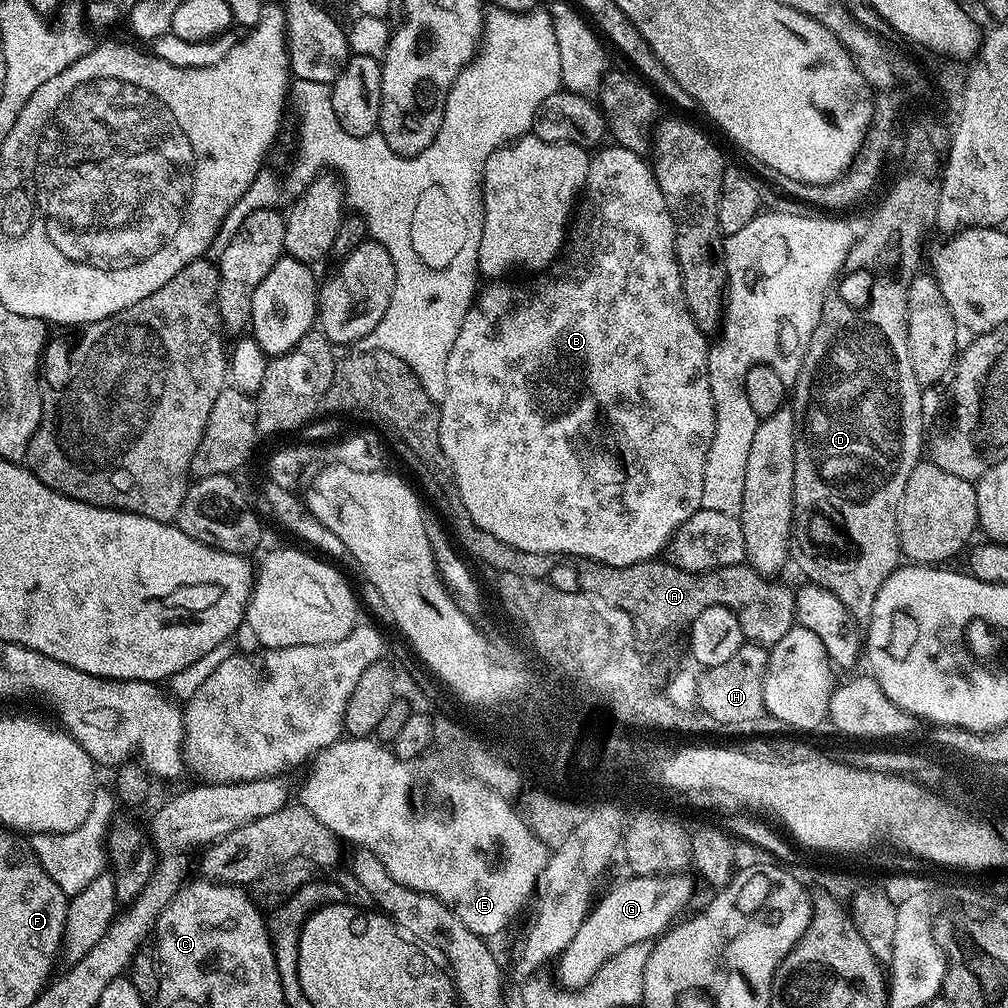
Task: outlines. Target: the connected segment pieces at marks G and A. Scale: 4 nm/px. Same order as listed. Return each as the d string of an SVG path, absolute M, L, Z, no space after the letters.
M629 875L628 880L614 885L600 901L597 899L591 905L582 926L578 926L578 934L574 934L570 946L566 946L566 950L558 957L557 964L560 965L556 968L556 976L564 987L561 989L585 988L594 978L594 974L598 974L598 970L602 970L602 966L610 962L610 958L614 958L614 954L626 950L626 946L655 941L691 902L693 877L689 876Z
M581 559L576 564L576 569L580 575L580 587L589 596L602 598L610 606L622 610L632 620L637 629L640 628L648 635L649 641L656 641L661 632L667 632L671 628L677 631L687 629L702 610L717 604L723 608L728 608L735 612L738 618L738 626L742 626L742 634L745 641L753 644L763 644L771 646L777 644L787 632L796 624L796 594L790 587L779 584L781 581L776 578L769 578L758 574L754 569L748 567L747 563L726 566L713 572L705 572L701 575L692 575L678 569L672 563L663 559L643 560L634 566L622 566L614 568L599 564L593 560Z

